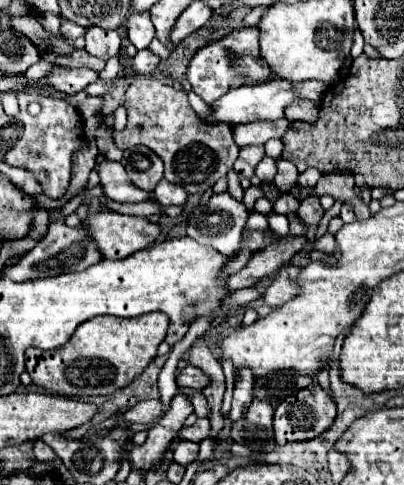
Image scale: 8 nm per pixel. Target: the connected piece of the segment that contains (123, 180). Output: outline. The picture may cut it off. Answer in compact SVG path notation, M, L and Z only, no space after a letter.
M103 160L95 164L95 170L99 172L99 184L107 198L115 202L145 202L149 198L149 192L143 192L131 184L125 168L119 162Z

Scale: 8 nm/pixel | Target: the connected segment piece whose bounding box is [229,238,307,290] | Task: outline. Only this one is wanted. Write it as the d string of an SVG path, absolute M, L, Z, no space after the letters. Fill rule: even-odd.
M289 238L277 248L267 248L265 252L259 252L259 256L253 256L243 270L233 274L229 278L229 290L241 290L247 286L253 286L259 278L275 272L281 264L287 264L295 252L307 242L307 238Z

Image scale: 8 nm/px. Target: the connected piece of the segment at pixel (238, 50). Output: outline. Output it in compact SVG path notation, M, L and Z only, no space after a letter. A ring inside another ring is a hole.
M235 28L223 40L207 44L191 58L191 64L187 68L187 80L191 82L193 92L201 96L207 104L215 102L227 90L237 88L241 84L267 82L269 74L271 74L269 66L263 64L263 58L259 56L259 30L257 28Z

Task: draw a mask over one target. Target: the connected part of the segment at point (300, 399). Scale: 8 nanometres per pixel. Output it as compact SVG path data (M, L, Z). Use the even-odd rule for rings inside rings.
M317 382L311 386L299 390L297 394L285 398L277 408L275 408L275 418L273 418L273 430L275 430L275 442L283 446L285 442L303 442L303 440L313 440L321 432L325 432L331 422L335 420L335 402L329 396L327 390L323 390Z

